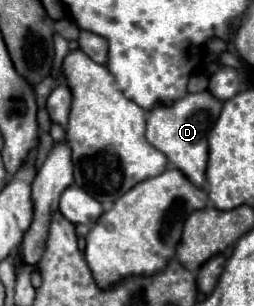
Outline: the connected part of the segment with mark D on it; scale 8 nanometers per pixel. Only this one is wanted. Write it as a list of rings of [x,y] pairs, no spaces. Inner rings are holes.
[[[208,90],[204,92],[188,92],[182,98],[174,100],[170,106],[164,102],[158,102],[150,112],[146,120],[146,138],[148,142],[164,152],[168,160],[182,170],[192,184],[198,188],[204,186],[204,174],[206,174],[206,162],[208,162],[208,132],[214,126],[216,118],[220,116],[222,102],[216,100]]]

